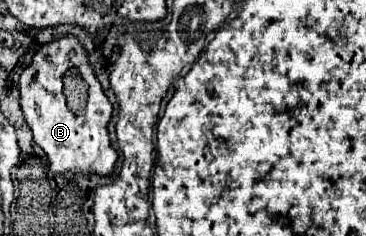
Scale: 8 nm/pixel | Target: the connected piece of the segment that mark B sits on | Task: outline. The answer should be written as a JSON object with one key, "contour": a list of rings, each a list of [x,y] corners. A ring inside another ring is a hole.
{"contour":[[[67,34],[57,40],[43,44],[35,54],[31,64],[19,76],[19,94],[21,94],[21,110],[33,132],[35,144],[39,144],[49,160],[49,170],[53,174],[63,172],[97,172],[111,174],[117,162],[117,152],[111,148],[107,124],[111,120],[113,104],[103,92],[93,64],[89,62],[89,52],[77,40],[77,36]],[[77,66],[81,70],[83,80],[89,84],[89,98],[83,114],[73,114],[67,108],[63,96],[61,76],[67,68]]]}

